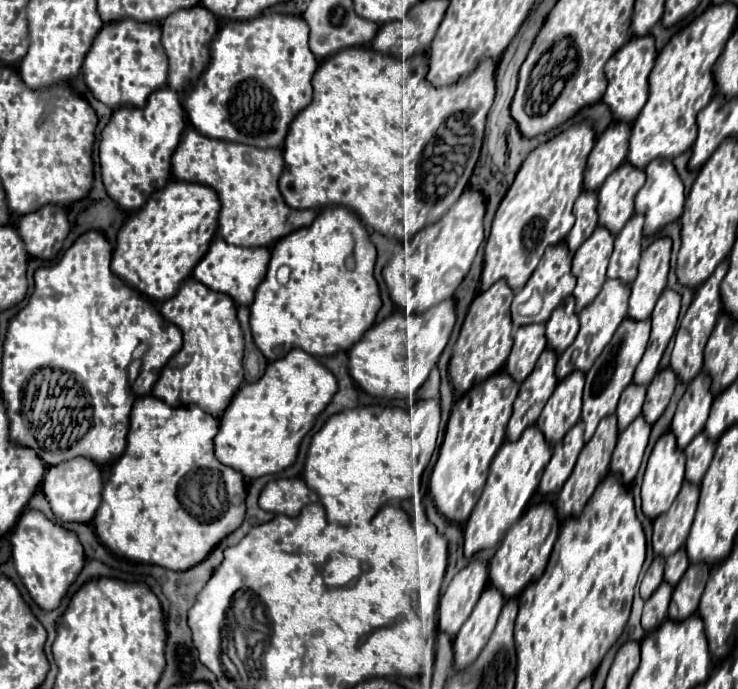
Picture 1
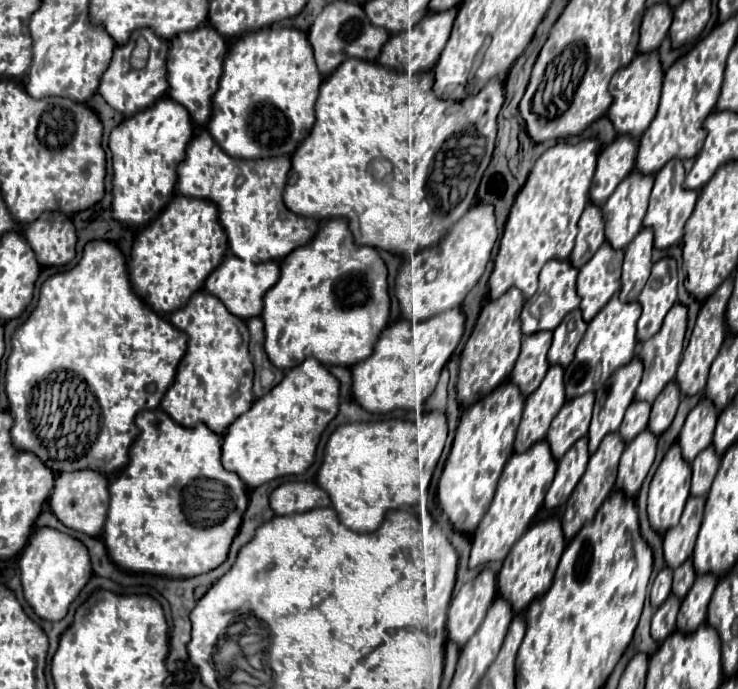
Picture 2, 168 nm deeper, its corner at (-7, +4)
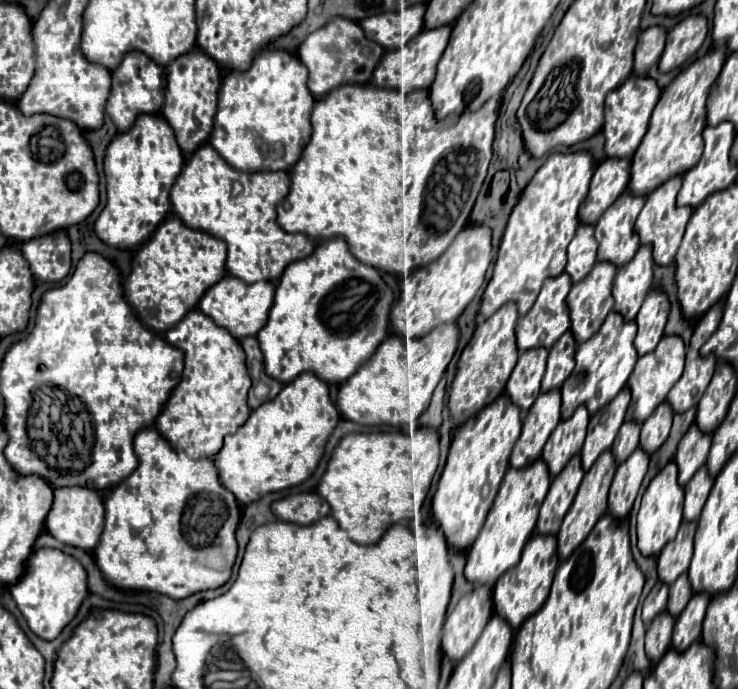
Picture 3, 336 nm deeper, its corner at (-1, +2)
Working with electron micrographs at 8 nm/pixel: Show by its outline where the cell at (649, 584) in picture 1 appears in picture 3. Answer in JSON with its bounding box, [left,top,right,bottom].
[643,581,667,627]

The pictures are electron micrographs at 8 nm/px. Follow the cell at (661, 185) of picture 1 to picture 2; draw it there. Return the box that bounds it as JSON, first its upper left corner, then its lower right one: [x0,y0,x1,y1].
[643,159,697,249]

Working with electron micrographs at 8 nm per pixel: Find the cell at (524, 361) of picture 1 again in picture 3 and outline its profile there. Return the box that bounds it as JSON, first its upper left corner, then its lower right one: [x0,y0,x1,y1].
[505,347,547,411]

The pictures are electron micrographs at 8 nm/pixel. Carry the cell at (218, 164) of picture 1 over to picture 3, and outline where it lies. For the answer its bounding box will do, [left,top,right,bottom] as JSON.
[171,143,315,283]

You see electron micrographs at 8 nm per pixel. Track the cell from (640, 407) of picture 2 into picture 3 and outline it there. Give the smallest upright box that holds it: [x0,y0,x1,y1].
[611,421,641,463]

